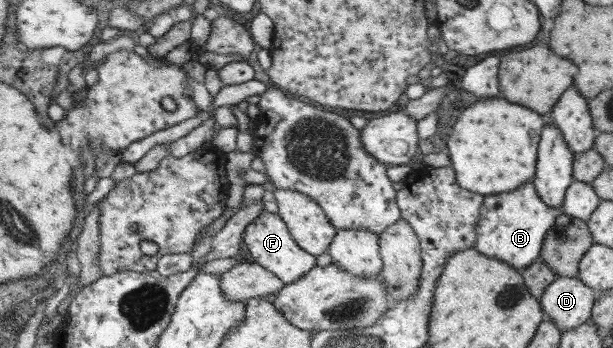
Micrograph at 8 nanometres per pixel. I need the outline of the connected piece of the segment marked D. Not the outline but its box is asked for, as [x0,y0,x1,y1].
[539,276,596,332]

